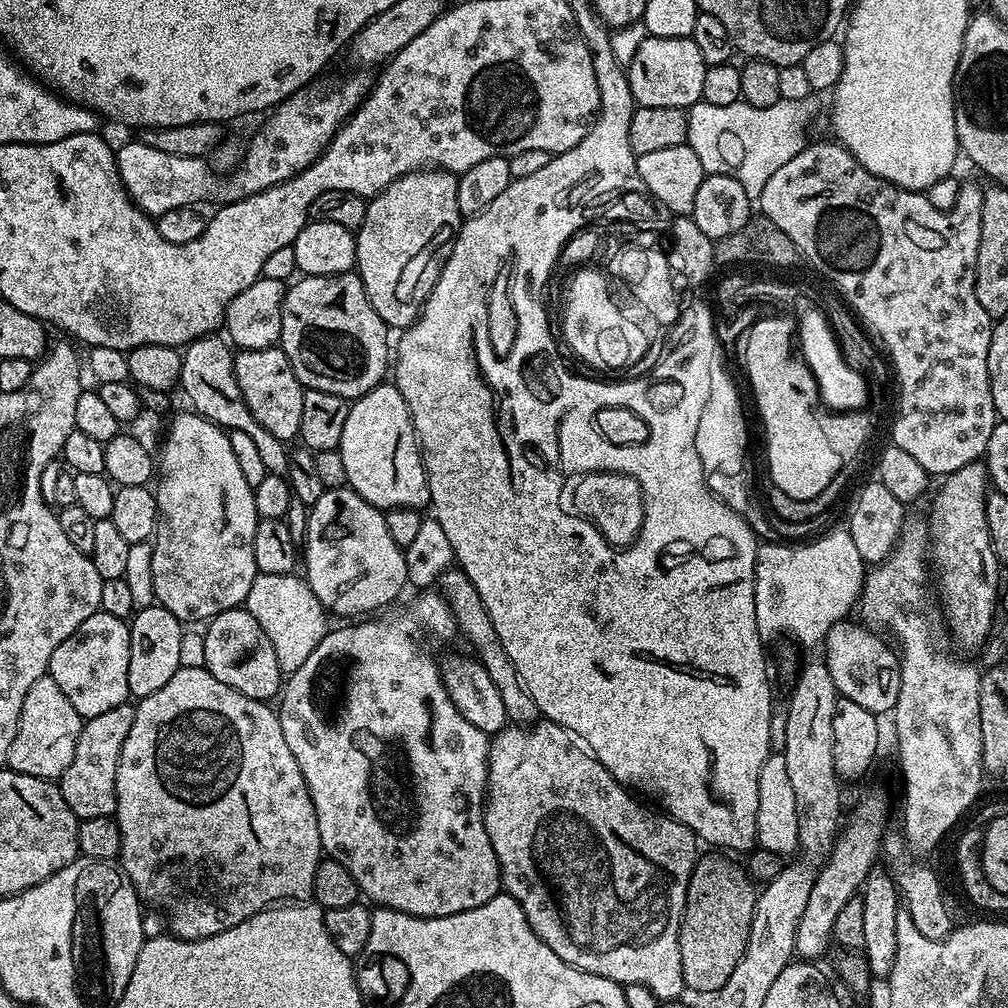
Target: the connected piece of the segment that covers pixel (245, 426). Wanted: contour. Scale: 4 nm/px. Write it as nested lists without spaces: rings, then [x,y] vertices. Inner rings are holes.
[[[217,335],[200,336],[194,343],[188,344],[182,352],[183,364],[180,375],[180,388],[183,389],[193,411],[199,416],[227,431],[240,430],[249,434],[257,447],[258,455],[271,476],[287,477],[289,470],[289,449],[285,441],[270,434],[250,412],[241,396],[237,384],[235,355],[231,345]]]

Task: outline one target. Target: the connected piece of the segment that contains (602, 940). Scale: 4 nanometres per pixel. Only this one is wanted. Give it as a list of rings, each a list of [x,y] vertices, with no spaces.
[[[541,719],[531,726],[509,726],[491,737],[488,745],[488,791],[484,802],[484,825],[498,858],[503,891],[520,903],[534,934],[538,934],[538,938],[542,938],[542,942],[546,942],[546,946],[550,946],[550,950],[562,958],[562,962],[583,972],[610,978],[621,986],[645,984],[661,1002],[679,1000],[686,992],[682,978],[680,920],[684,917],[688,883],[698,859],[698,837],[685,824],[671,816],[643,808],[631,795],[635,796],[625,785],[617,782],[610,770],[606,770],[606,766],[596,760],[574,733],[552,720]]]

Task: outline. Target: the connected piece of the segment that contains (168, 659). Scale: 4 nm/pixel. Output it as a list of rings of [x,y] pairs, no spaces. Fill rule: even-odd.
[[[158,603],[141,608],[130,620],[130,674],[128,691],[133,697],[149,696],[154,690],[162,690],[170,678],[181,668],[179,654],[185,634],[182,621],[174,618],[170,610]]]

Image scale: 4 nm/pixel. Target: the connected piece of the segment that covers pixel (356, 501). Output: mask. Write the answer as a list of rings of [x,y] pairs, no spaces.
[[[350,487],[329,488],[322,498],[318,498],[318,502],[310,506],[308,529],[302,541],[302,575],[310,590],[314,590],[314,598],[318,598],[318,602],[322,602],[324,609],[333,617],[360,618],[387,609],[387,604],[398,599],[403,588],[409,587],[404,551],[398,542],[394,542],[394,538],[390,538],[390,530],[386,530],[386,518],[381,509],[366,502],[366,498]]]

